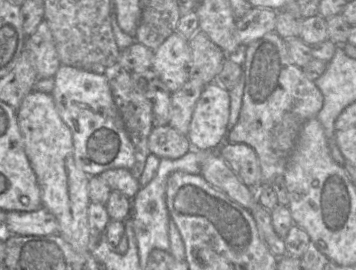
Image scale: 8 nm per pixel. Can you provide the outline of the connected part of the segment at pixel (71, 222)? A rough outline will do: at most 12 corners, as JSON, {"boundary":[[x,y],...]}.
{"boundary":[[51,94],[16,109],[42,207],[90,252],[90,176]]}

